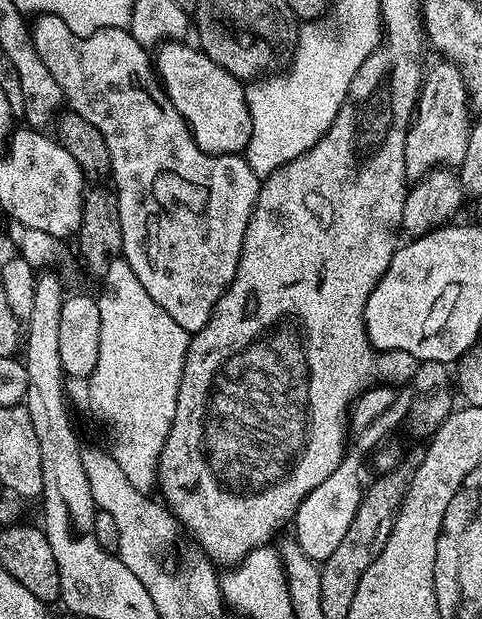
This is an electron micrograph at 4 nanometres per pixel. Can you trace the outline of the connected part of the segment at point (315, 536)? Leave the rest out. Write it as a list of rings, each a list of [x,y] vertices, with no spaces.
[[[405,385],[397,397],[367,425],[357,433],[355,439],[348,440],[343,454],[343,461],[334,469],[320,486],[315,487],[298,505],[298,511],[293,518],[295,525],[295,540],[305,555],[309,555],[315,562],[322,563],[333,555],[334,549],[345,539],[345,534],[352,526],[352,521],[359,510],[364,488],[361,487],[359,471],[361,463],[369,453],[369,449],[375,448],[387,435],[391,434],[404,420],[412,414],[415,403],[415,390],[412,386]]]

